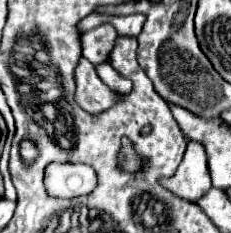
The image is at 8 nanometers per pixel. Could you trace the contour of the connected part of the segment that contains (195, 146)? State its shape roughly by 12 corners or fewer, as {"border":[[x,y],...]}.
{"border":[[189,143],[174,176],[159,181],[195,201],[211,187],[203,143]]}

